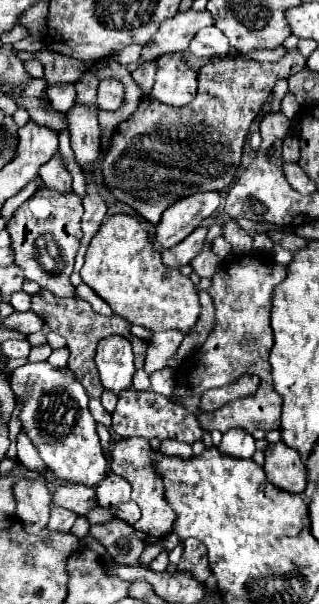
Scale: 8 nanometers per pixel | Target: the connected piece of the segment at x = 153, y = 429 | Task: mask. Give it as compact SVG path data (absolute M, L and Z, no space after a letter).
M151 387L149 389L123 389L119 393L119 401L115 411L111 413L111 429L121 435L121 437L145 437L145 439L175 439L193 445L203 437L203 429L199 427L199 421L195 413L189 413L177 403L171 403L169 397L155 393Z

